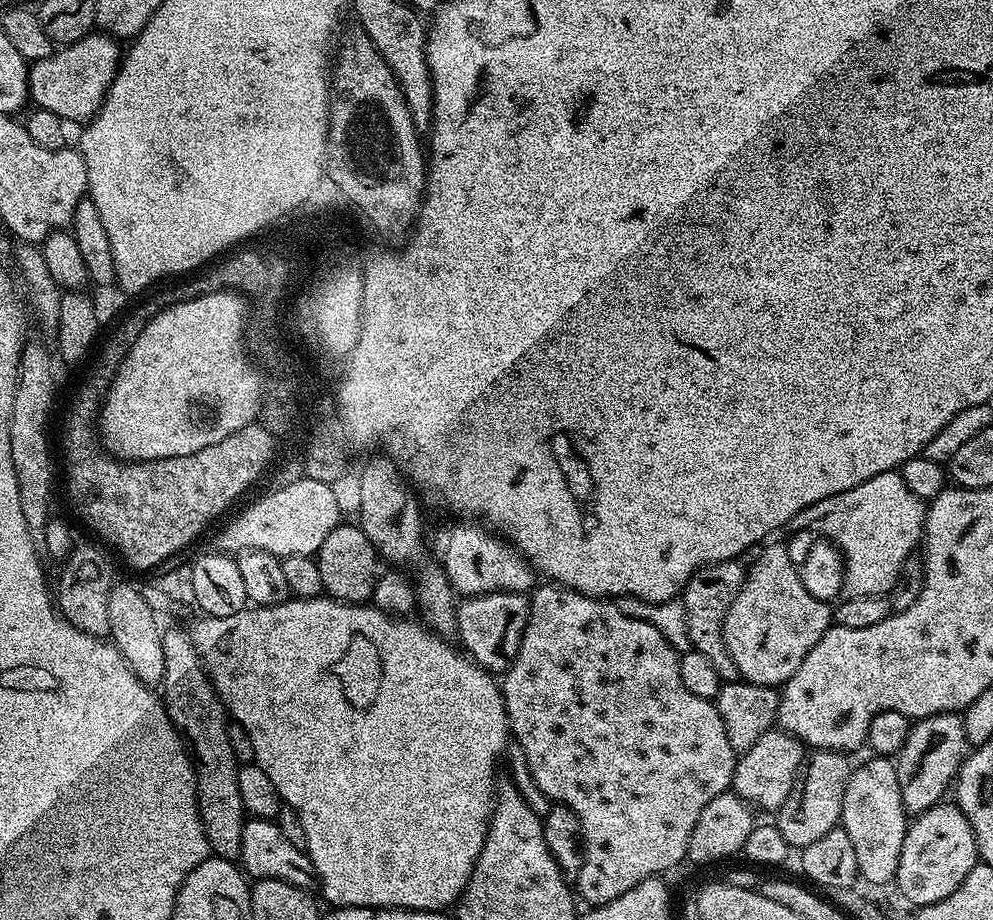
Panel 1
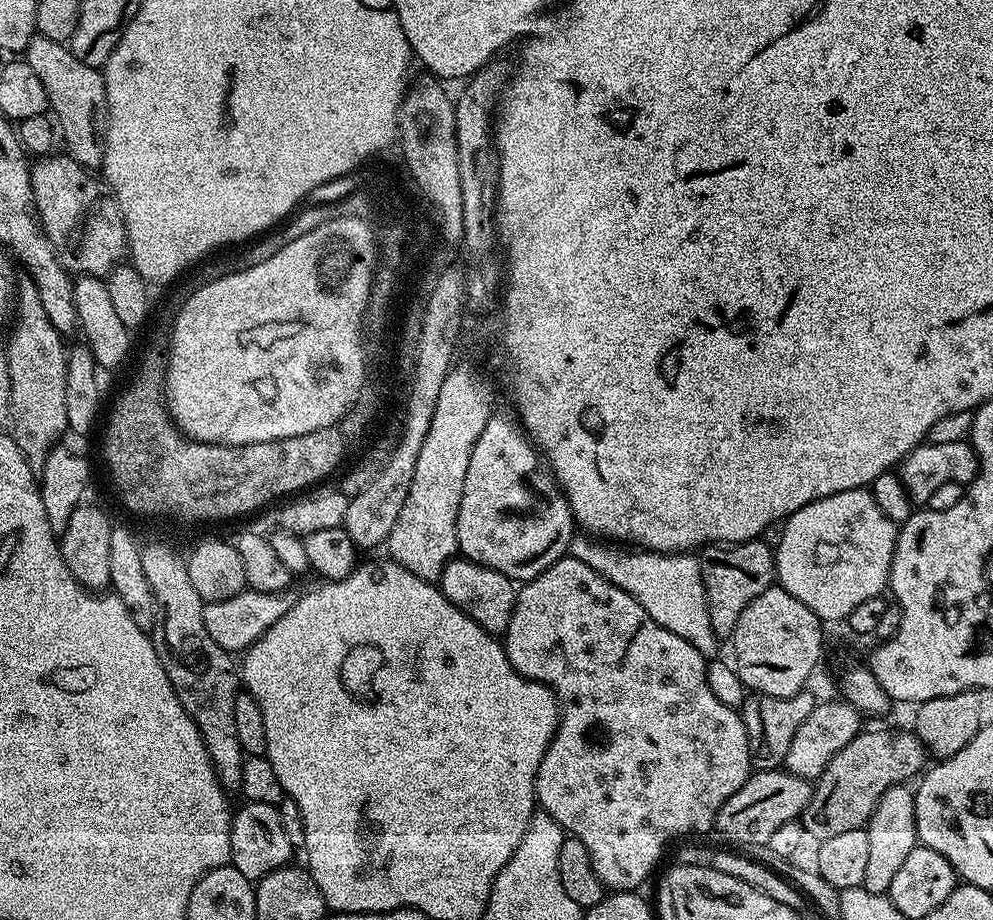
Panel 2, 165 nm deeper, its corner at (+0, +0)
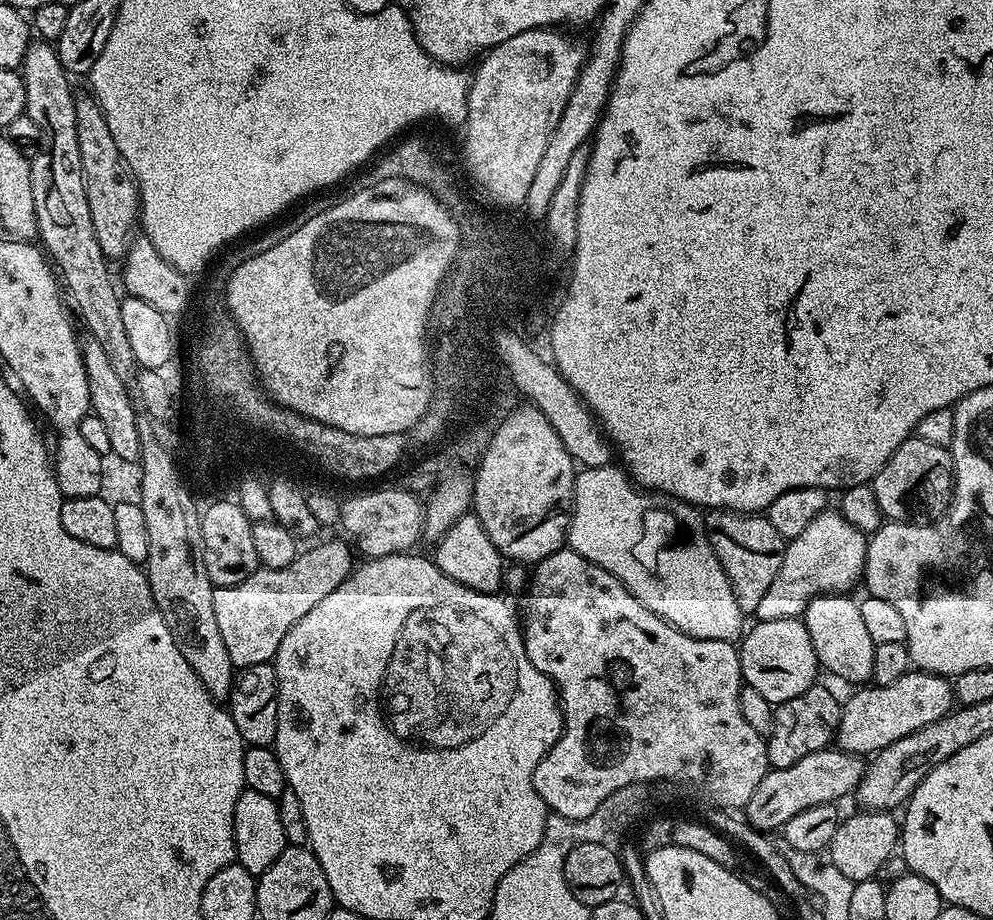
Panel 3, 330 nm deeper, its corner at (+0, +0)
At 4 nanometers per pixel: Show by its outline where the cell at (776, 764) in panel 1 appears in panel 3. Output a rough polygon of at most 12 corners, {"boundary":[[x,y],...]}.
{"boundary":[[909,670],[840,710],[839,751],[871,757],[954,708],[947,676]]}

